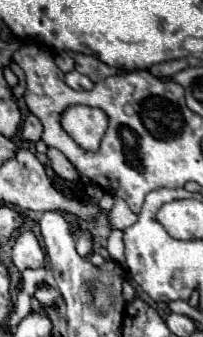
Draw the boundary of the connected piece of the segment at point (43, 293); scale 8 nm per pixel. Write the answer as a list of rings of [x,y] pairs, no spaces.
[[[42,284],[42,286],[36,290],[36,300],[40,300],[42,304],[48,304],[48,306],[52,306],[58,296],[60,296],[60,294],[58,294],[58,290],[56,290],[54,286]]]

